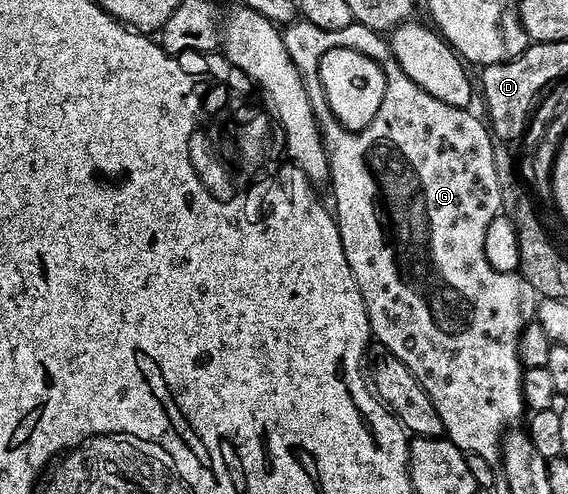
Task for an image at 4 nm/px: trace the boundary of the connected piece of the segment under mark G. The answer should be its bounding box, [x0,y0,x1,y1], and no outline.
[283,20,538,464]

